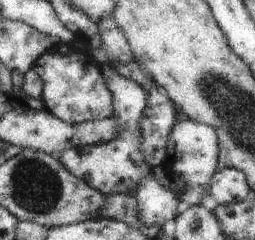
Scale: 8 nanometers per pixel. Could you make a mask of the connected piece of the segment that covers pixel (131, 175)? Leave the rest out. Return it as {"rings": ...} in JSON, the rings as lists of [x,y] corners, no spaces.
{"rings":[[[101,64],[105,84],[112,92],[113,97],[113,115],[115,122],[119,125],[119,136],[108,143],[102,142],[95,146],[82,146],[72,148],[61,154],[54,155],[60,163],[76,177],[85,181],[91,188],[97,192],[106,194],[125,193],[135,195],[136,186],[149,176],[152,172],[143,158],[140,151],[141,144],[141,125],[139,119],[147,104],[147,95],[135,81],[126,79],[110,64]]]}

